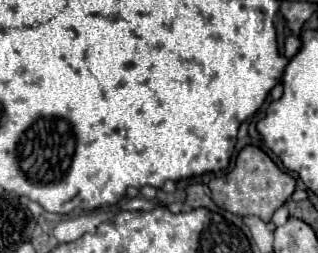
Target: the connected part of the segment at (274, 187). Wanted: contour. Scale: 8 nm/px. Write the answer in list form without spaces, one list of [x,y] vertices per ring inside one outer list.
[[[245,146],[237,156],[235,168],[229,174],[225,174],[221,182],[217,182],[217,178],[211,180],[209,188],[211,188],[211,198],[213,202],[217,202],[217,206],[239,216],[257,216],[263,222],[269,222],[273,212],[279,206],[283,206],[287,198],[293,194],[295,178],[281,172],[261,148]]]

